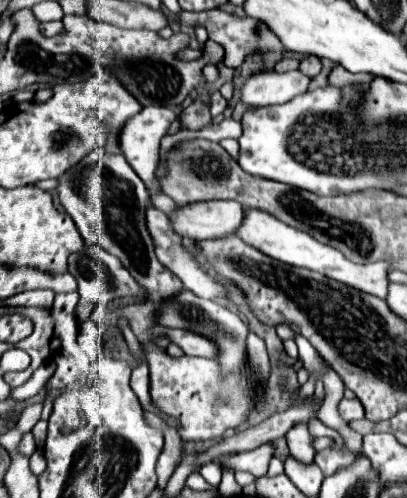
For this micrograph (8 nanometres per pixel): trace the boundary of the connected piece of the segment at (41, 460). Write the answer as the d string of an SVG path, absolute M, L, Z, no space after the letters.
M36 450L36 452L30 456L30 466L32 466L32 470L34 470L36 476L46 470L46 458L44 458L42 450Z

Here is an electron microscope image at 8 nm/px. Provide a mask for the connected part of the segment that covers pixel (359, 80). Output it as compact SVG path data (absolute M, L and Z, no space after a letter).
M334 66L330 76L328 76L328 82L330 86L348 86L348 84L368 84L372 82L372 76L368 74L350 74L346 72L346 68L340 68L340 66Z

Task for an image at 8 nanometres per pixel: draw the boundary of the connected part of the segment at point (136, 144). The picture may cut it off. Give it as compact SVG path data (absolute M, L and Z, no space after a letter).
M144 108L140 112L140 116L132 116L132 120L128 120L128 124L124 126L124 136L120 136L120 148L124 148L124 156L128 160L128 164L136 170L136 174L144 180L148 192L150 192L150 200L152 206L162 210L164 214L172 216L176 212L176 202L172 198L168 198L166 194L160 194L160 186L156 182L154 170L158 166L158 148L160 148L160 140L162 136L168 132L170 124L176 120L176 114L170 108Z

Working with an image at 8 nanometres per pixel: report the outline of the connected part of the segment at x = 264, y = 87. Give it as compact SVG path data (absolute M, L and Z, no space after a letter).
M274 70L252 74L240 88L240 102L248 108L274 106L306 92L310 78L298 70L278 74Z

